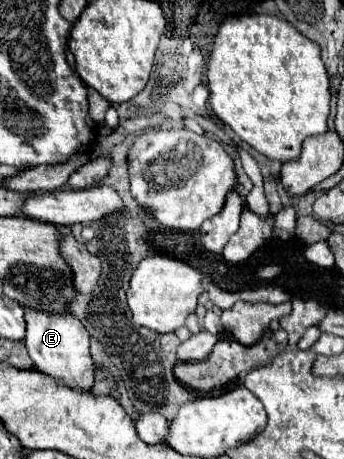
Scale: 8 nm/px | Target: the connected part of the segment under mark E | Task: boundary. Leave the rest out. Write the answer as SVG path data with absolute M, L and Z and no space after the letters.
M25 308L27 322L27 338L25 346L35 362L35 366L57 380L63 380L71 388L91 388L93 384L93 358L89 354L89 334L85 326L69 312L65 314L49 314L33 308Z

